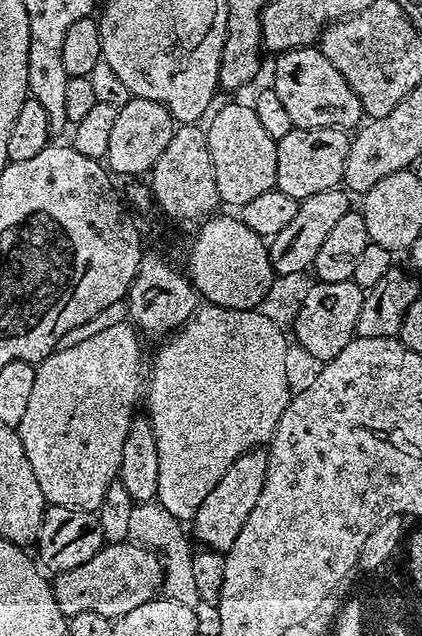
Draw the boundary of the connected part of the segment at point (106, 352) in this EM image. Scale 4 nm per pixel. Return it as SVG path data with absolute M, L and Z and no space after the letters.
M129 322L112 325L109 329L96 333L93 337L79 341L77 345L71 345L69 349L59 347L57 351L53 351L49 357L35 366L36 381L32 384L28 409L24 413L24 421L16 430L24 445L24 453L28 453L28 465L32 465L32 473L36 473L36 481L40 484L40 493L44 493L49 506L97 512L110 483L116 479L120 465L120 453L124 449L124 437L128 437L131 420L136 415L134 398L138 395L138 374L142 371L142 347L138 344L138 339L140 340L139 332Z

